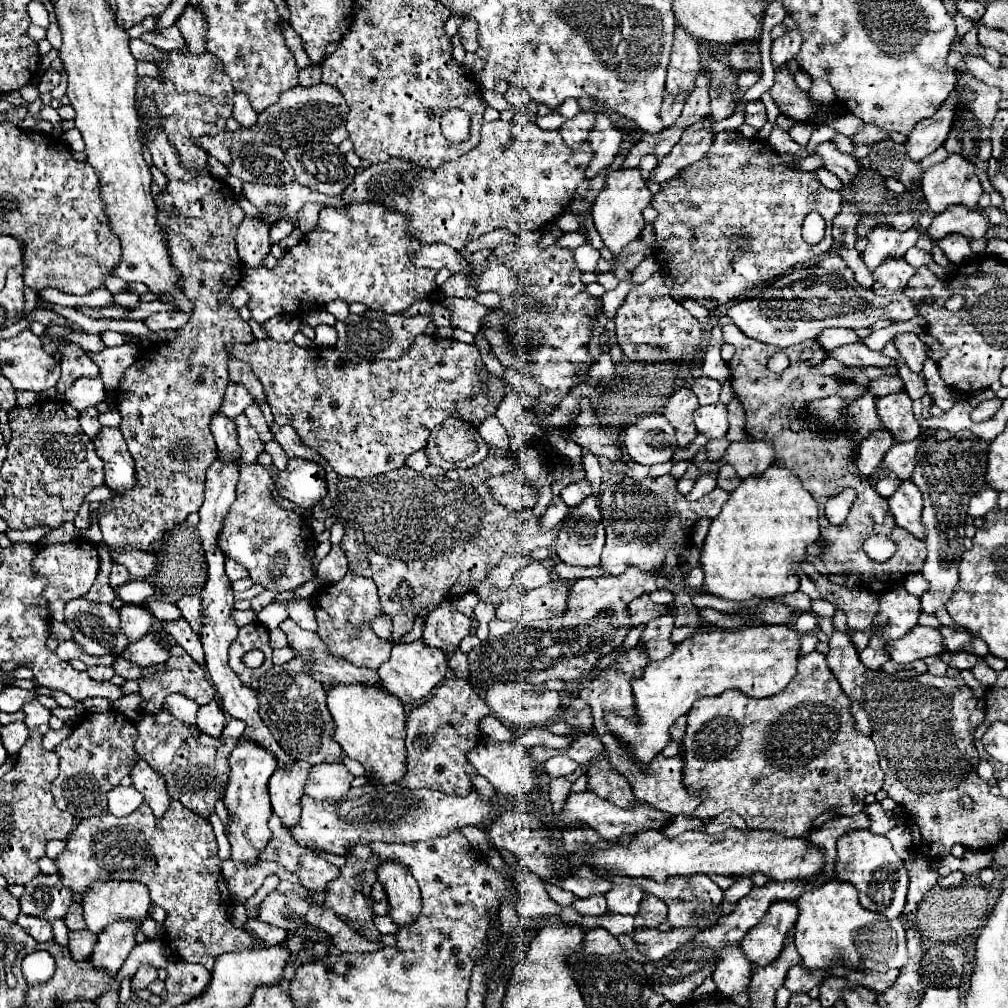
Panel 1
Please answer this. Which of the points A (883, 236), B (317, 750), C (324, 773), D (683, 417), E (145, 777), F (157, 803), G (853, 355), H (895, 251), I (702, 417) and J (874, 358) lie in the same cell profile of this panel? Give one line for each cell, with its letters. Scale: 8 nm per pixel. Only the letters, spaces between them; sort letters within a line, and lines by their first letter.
A H
B
C
D
E F
G J
I

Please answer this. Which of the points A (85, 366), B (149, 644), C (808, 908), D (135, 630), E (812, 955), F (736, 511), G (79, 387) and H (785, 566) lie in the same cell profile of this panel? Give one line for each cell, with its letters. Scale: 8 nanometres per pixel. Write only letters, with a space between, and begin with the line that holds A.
A
B
C E
D
F H
G

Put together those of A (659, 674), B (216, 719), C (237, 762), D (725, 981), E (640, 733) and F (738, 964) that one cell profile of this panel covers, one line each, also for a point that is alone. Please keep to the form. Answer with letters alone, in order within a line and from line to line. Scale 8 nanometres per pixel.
A E
B
C
D F

